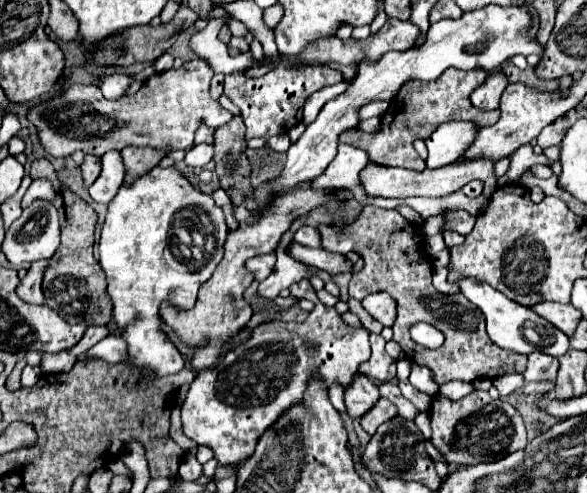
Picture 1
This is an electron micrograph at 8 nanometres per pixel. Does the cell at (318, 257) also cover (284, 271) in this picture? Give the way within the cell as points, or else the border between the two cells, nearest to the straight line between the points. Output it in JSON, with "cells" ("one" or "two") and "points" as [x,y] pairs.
{"cells":"two","points":[[291,238],[290,243],[285,245],[286,253],[291,258],[302,262],[304,265],[314,266],[328,273]]}

